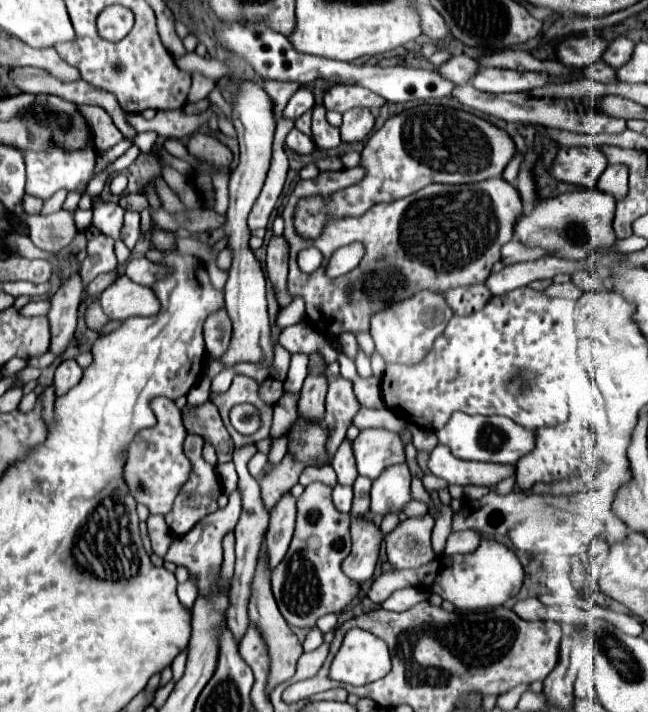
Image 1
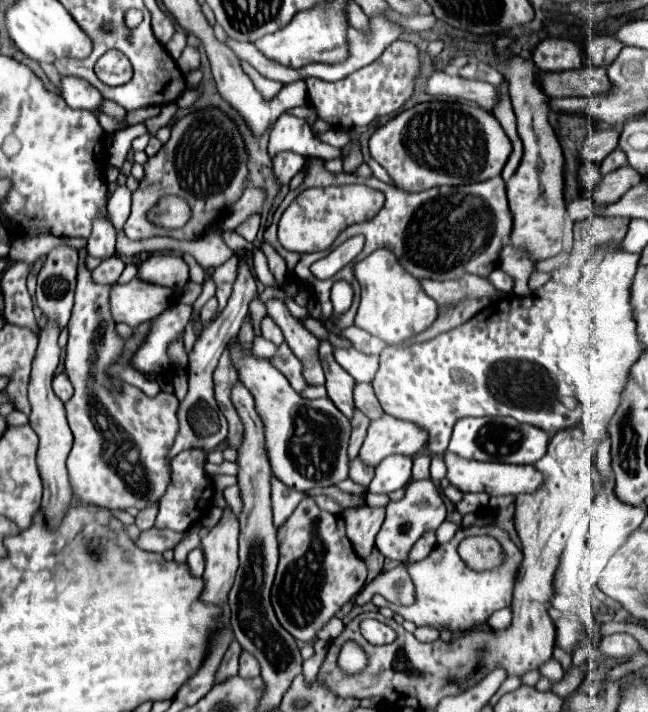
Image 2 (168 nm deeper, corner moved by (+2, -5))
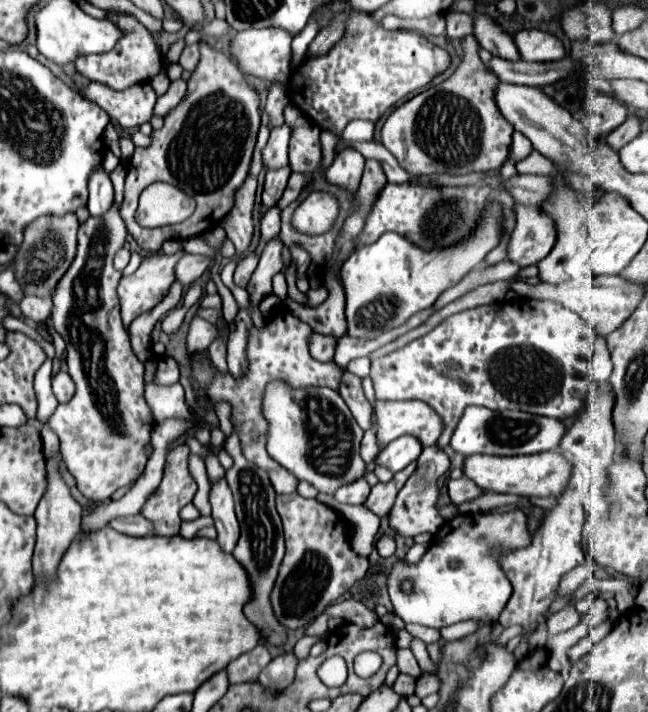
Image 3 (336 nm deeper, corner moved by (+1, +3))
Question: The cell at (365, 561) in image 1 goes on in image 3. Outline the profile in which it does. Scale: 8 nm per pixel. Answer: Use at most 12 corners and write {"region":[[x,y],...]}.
{"region":[[417,462],[397,472],[391,482],[373,486],[363,506],[379,518],[393,508],[397,492]]}

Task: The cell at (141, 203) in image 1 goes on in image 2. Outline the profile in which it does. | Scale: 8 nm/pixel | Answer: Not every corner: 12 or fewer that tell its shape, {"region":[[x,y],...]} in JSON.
{"region":[[118,186],[108,200],[108,216],[122,230],[130,216],[132,192]]}

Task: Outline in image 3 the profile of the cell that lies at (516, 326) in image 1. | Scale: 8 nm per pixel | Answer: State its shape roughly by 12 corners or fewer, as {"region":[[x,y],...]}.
{"region":[[551,300],[449,316],[375,360],[377,400],[579,416],[595,330]]}

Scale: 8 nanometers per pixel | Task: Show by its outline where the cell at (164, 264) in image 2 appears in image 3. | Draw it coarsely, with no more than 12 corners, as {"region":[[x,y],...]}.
{"region":[[185,254],[175,264],[175,276],[181,284],[193,284],[211,260]]}

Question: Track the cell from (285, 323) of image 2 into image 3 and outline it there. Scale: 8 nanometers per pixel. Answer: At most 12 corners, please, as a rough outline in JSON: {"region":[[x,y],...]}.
{"region":[[311,334],[309,350],[319,362],[331,362],[335,342],[331,336]]}

